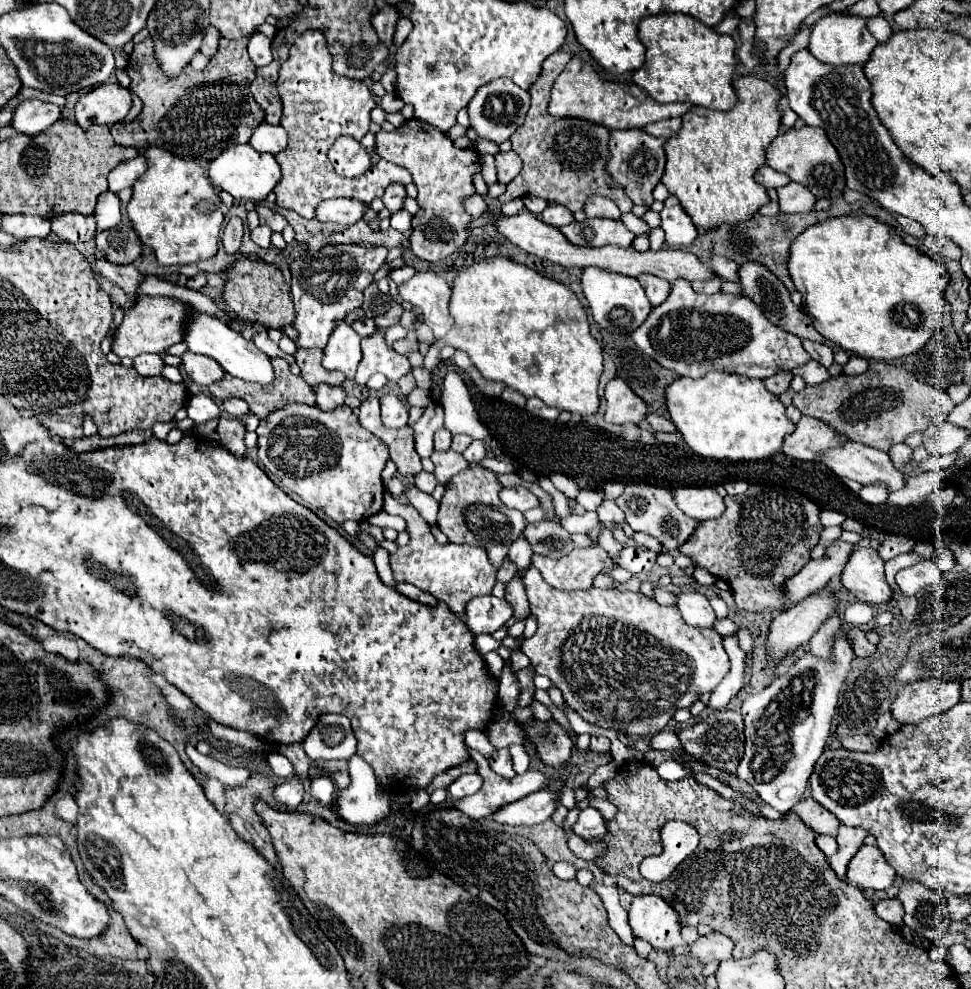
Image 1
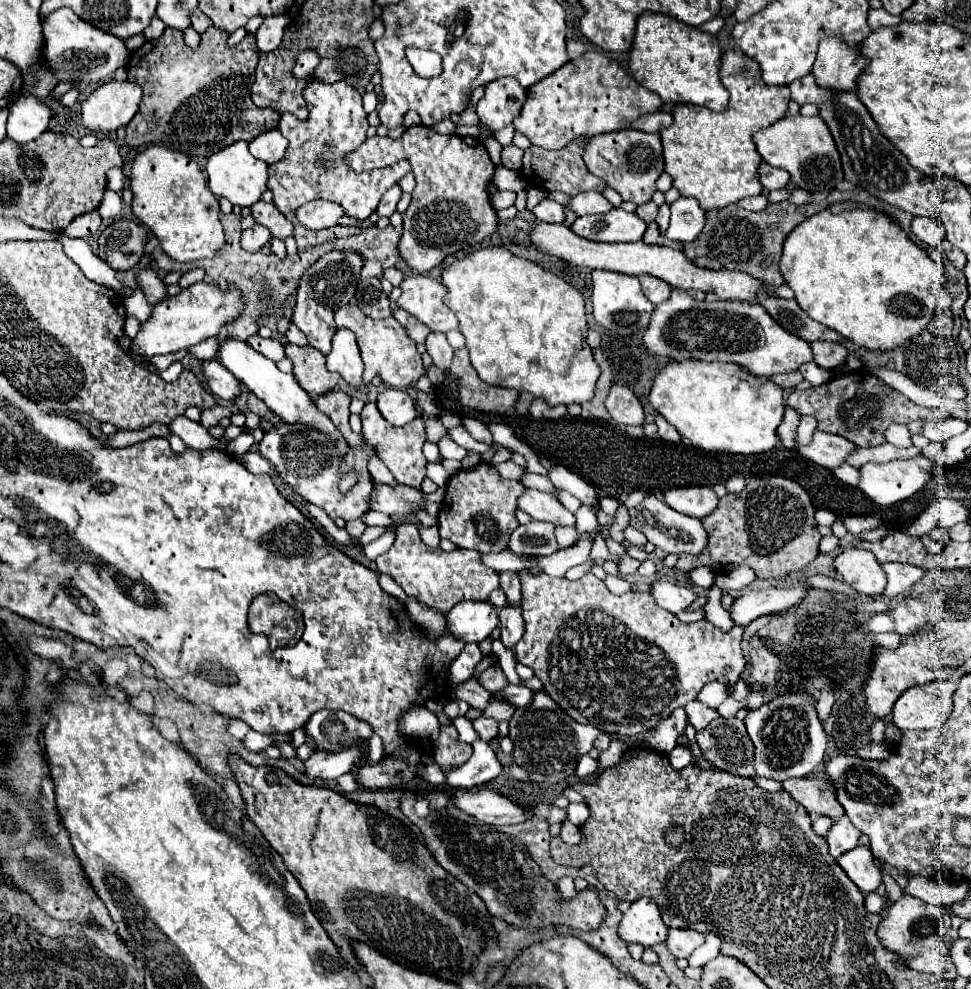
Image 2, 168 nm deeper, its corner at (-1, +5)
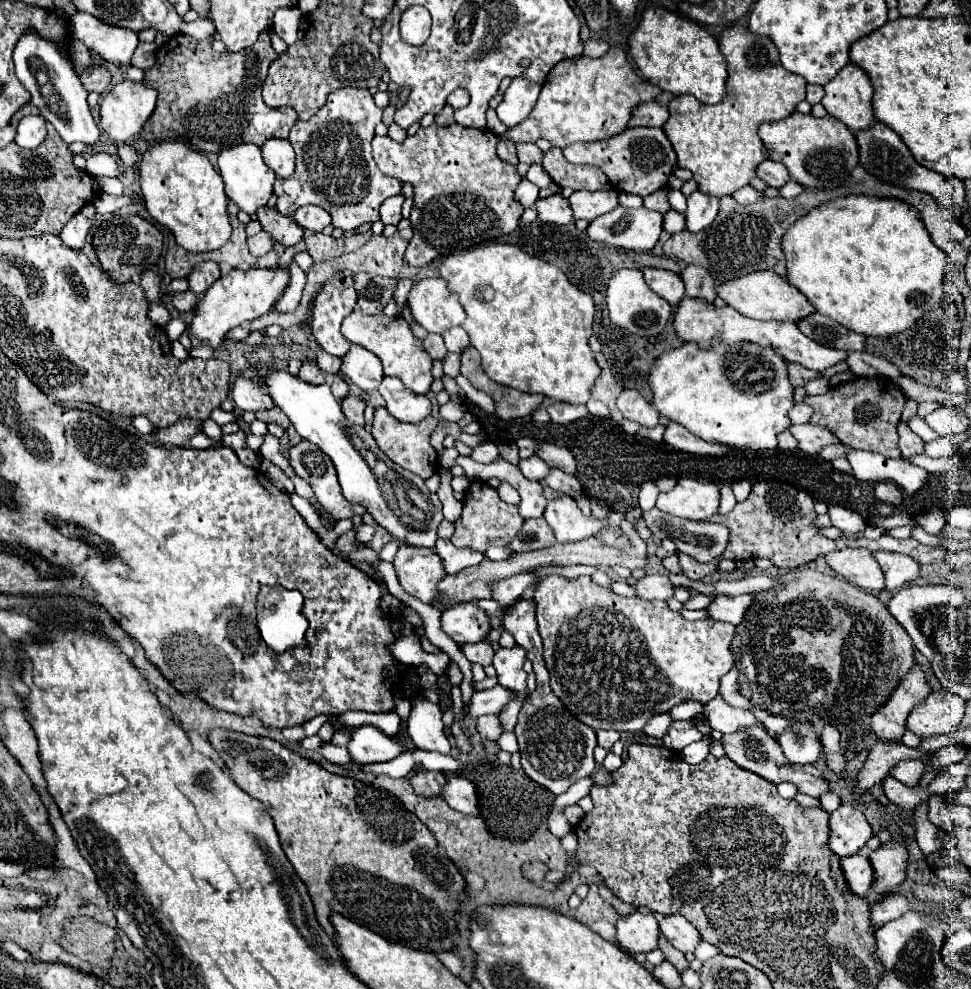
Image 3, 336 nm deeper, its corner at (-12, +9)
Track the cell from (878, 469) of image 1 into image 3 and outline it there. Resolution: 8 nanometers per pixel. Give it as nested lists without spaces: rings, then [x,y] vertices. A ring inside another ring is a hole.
[[[810,423],[790,425],[788,431],[796,437],[798,449],[804,453],[810,453],[810,455],[816,455],[824,445],[832,445],[838,441],[828,429],[818,427],[818,425],[810,425]]]

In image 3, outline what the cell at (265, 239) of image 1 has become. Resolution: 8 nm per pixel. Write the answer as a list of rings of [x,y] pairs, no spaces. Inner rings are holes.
[[[260,231],[258,235],[254,235],[254,237],[248,237],[248,249],[250,249],[250,253],[254,255],[254,257],[262,257],[262,255],[266,255],[270,249],[272,249],[272,239],[268,237],[268,233],[266,231]]]

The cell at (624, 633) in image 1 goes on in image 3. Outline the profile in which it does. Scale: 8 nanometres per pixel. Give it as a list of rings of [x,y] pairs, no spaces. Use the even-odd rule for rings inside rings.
[[[544,577],[536,589],[534,601],[552,693],[562,699],[564,707],[578,721],[592,729],[642,731],[650,717],[666,713],[678,703],[698,701],[706,705],[718,695],[720,677],[734,665],[734,655],[730,651],[734,625],[714,619],[686,621],[676,611],[670,611],[664,601],[620,597],[608,587],[596,585],[590,577]]]

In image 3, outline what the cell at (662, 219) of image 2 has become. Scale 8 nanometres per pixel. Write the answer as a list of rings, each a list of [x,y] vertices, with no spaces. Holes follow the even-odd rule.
[[[670,189],[668,199],[670,199],[672,209],[676,209],[676,211],[684,213],[684,209],[686,209],[686,197],[684,197],[684,193],[682,193],[680,189]]]

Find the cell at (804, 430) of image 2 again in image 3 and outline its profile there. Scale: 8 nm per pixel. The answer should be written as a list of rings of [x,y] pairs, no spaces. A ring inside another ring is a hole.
[[[798,403],[790,409],[788,417],[790,417],[792,423],[808,423],[810,417],[812,417],[812,407],[808,407],[806,403]]]

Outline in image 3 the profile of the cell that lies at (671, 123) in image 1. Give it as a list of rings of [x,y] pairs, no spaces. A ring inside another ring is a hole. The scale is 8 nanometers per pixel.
[[[648,101],[648,105],[638,105],[632,113],[632,121],[628,127],[662,127],[668,121],[670,113],[666,107],[658,105],[656,101]]]

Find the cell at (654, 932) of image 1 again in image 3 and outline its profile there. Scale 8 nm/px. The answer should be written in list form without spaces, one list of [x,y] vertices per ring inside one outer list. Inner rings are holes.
[[[632,913],[626,917],[620,917],[616,921],[616,941],[618,947],[628,951],[630,955],[648,953],[656,949],[658,945],[660,927],[652,913]]]

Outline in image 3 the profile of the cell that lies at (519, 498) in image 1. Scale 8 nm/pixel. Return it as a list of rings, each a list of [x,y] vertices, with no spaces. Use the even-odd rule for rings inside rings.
[[[564,494],[562,499],[554,499],[548,503],[544,519],[552,527],[558,543],[576,543],[588,537],[596,537],[604,527],[620,526],[624,515],[613,511],[604,520],[586,517],[574,503],[574,499]]]

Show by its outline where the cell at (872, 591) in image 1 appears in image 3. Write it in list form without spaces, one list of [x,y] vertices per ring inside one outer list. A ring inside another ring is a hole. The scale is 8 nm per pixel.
[[[842,549],[824,555],[826,563],[846,581],[864,591],[882,591],[884,573],[868,549]]]

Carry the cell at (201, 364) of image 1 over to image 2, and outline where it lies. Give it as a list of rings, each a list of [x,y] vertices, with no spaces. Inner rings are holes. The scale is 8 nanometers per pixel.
[[[215,359],[201,361],[201,371],[203,371],[213,395],[217,395],[221,399],[229,399],[229,401],[233,401],[239,395],[237,379],[219,361],[215,361]]]

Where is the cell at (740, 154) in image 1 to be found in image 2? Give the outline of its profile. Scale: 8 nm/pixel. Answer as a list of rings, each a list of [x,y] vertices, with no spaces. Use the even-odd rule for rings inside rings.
[[[725,51],[719,75],[731,93],[729,107],[723,113],[693,103],[679,103],[673,111],[673,125],[661,131],[665,171],[671,175],[673,187],[681,195],[697,199],[703,211],[723,209],[763,191],[757,177],[763,159],[753,145],[753,133],[783,119],[789,103],[789,89],[765,85],[757,61],[743,51]]]

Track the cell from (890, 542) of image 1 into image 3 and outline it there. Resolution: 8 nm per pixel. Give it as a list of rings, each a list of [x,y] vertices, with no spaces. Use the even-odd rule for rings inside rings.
[[[760,481],[752,487],[752,493],[746,501],[736,503],[736,507],[728,513],[728,515],[714,515],[710,521],[726,525],[730,529],[730,543],[726,547],[726,551],[716,557],[716,561],[710,563],[698,563],[692,557],[678,553],[680,565],[686,573],[686,577],[700,581],[702,577],[718,571],[718,563],[722,559],[732,559],[732,561],[742,561],[742,559],[756,559],[756,557],[766,557],[770,559],[776,567],[780,569],[794,569],[800,567],[804,563],[814,561],[818,555],[826,555],[830,551],[836,549],[844,549],[844,547],[858,548],[864,547],[871,551],[898,551],[904,555],[910,555],[918,565],[928,565],[934,559],[938,559],[942,555],[940,549],[922,545],[914,539],[894,539],[888,535],[882,535],[880,539],[869,540],[865,537],[856,537],[847,539],[845,537],[838,540],[826,539],[818,533],[818,527],[814,525],[816,513],[812,511],[812,497],[804,491],[798,491],[796,487],[788,485],[788,483],[778,483],[778,481]]]

